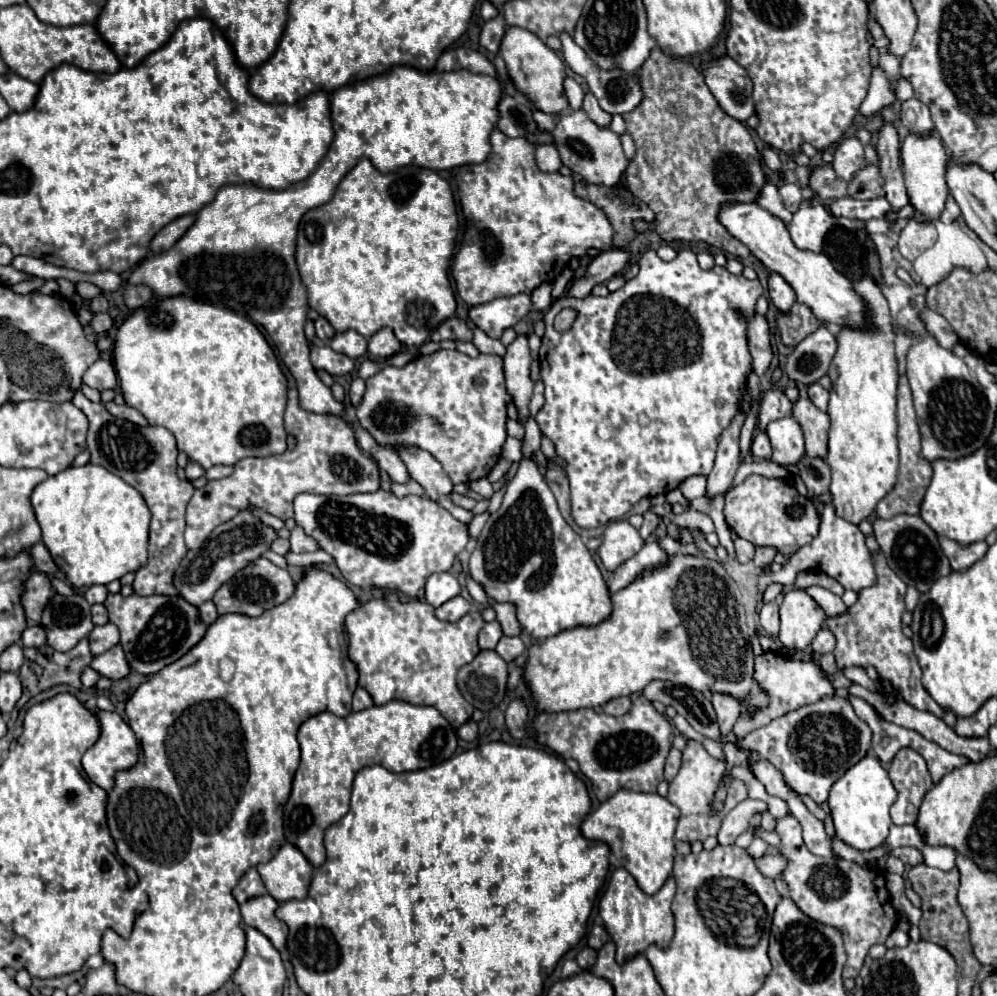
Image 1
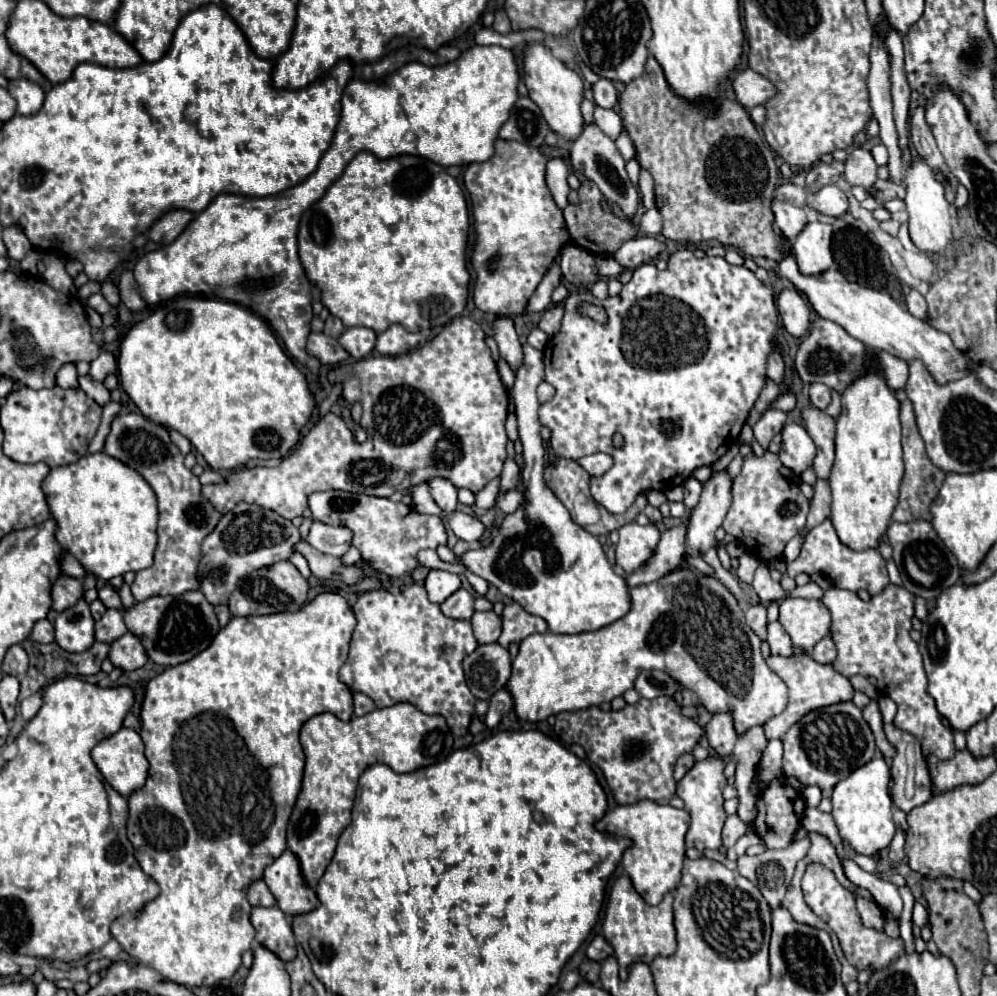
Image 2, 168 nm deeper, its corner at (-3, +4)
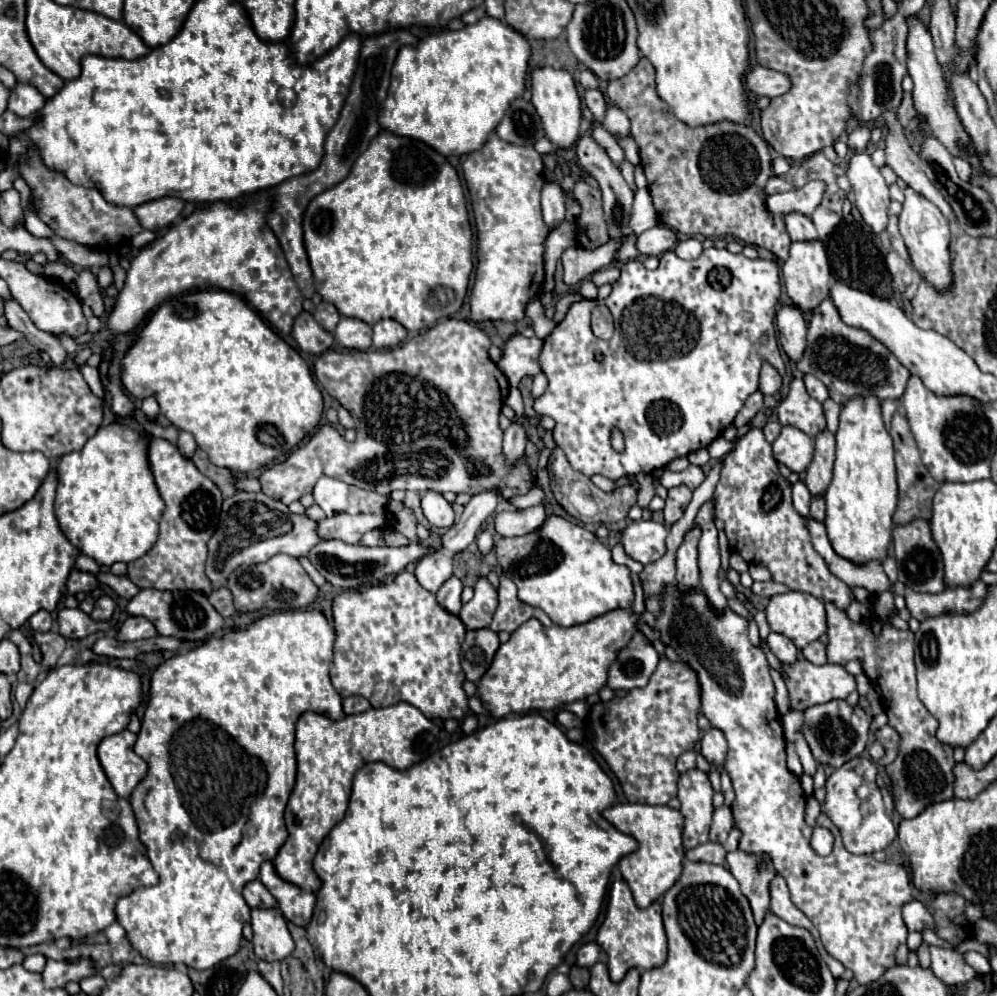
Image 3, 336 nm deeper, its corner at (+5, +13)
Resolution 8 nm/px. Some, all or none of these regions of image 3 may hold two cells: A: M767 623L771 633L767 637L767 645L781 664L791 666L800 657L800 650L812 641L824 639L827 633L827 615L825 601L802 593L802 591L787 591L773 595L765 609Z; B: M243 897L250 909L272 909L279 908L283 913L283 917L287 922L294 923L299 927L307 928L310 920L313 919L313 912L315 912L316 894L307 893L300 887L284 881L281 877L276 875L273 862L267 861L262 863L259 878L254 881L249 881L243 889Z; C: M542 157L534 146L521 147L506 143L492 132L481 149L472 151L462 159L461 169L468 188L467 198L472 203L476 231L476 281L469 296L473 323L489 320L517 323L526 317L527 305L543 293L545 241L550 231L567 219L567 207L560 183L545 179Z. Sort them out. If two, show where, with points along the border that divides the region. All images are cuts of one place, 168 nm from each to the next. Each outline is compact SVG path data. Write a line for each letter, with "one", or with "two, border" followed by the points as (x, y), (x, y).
A: two, border (771, 632), (783, 634), (799, 650)
B: two, border (259, 878), (259, 881), (275, 899), (277, 907)
C: two, border (547, 180), (540, 192), (540, 207), (542, 218), (551, 229)

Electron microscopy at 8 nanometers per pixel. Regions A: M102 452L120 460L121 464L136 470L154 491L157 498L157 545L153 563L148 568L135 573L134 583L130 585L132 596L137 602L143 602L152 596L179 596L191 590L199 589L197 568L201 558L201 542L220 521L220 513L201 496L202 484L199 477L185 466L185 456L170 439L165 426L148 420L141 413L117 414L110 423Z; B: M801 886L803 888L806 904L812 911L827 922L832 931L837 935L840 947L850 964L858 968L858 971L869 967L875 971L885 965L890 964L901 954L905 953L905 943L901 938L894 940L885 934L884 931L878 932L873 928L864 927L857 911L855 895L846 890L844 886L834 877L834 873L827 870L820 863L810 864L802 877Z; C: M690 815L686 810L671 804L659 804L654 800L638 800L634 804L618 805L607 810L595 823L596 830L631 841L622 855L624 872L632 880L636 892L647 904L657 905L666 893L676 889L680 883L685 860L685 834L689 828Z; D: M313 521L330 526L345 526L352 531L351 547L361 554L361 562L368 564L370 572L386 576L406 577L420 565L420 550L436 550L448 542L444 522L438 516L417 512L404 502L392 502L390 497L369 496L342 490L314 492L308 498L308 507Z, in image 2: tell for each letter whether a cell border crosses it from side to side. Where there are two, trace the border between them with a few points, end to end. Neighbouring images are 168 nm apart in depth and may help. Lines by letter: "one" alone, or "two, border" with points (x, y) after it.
A: one
B: one
C: one
D: one

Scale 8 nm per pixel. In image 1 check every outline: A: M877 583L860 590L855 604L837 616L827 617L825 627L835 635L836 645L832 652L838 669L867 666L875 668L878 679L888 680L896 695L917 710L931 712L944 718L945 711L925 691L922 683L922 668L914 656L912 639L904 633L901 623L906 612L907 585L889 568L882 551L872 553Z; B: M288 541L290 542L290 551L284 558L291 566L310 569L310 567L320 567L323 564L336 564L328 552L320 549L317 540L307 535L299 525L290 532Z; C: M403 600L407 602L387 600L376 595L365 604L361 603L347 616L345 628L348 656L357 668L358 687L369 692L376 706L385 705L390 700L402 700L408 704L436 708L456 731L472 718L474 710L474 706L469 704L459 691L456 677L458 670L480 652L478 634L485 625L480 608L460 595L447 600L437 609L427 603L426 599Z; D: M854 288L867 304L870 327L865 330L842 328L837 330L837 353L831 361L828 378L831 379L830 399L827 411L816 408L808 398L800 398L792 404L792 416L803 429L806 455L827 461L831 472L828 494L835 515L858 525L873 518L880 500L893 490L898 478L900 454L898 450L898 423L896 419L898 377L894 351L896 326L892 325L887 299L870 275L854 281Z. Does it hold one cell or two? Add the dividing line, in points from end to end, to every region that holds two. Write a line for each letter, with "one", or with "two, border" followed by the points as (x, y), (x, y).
A: one
B: two, border (320, 549), (306, 552), (290, 551)
C: two, border (473, 605), (466, 614), (455, 621), (439, 619), (434, 613), (436, 609)
D: two, border (826, 411), (829, 416), (829, 428), (825, 458)

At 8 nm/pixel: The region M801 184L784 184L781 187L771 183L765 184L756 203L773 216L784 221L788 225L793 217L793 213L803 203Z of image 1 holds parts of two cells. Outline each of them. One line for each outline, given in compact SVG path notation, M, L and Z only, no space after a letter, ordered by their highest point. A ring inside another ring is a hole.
M765 184L756 203L764 210L767 210L767 212L772 213L776 218L779 218L779 220L784 221L785 225L788 225L793 217L793 213L783 203L777 185Z
M784 184L778 187L779 195L783 199L783 203L789 209L791 213L797 212L797 209L803 203L804 197L802 197L801 184Z

